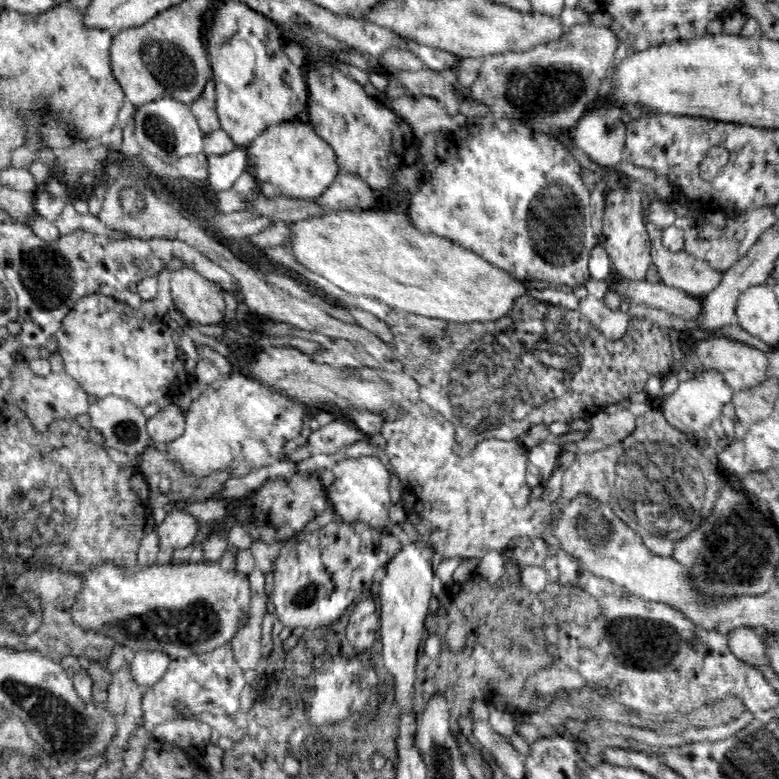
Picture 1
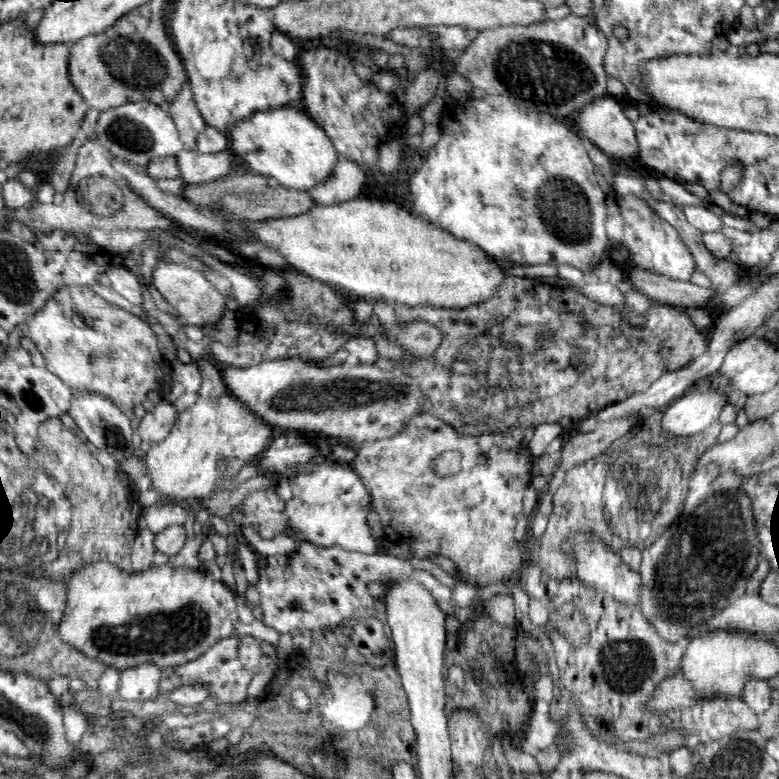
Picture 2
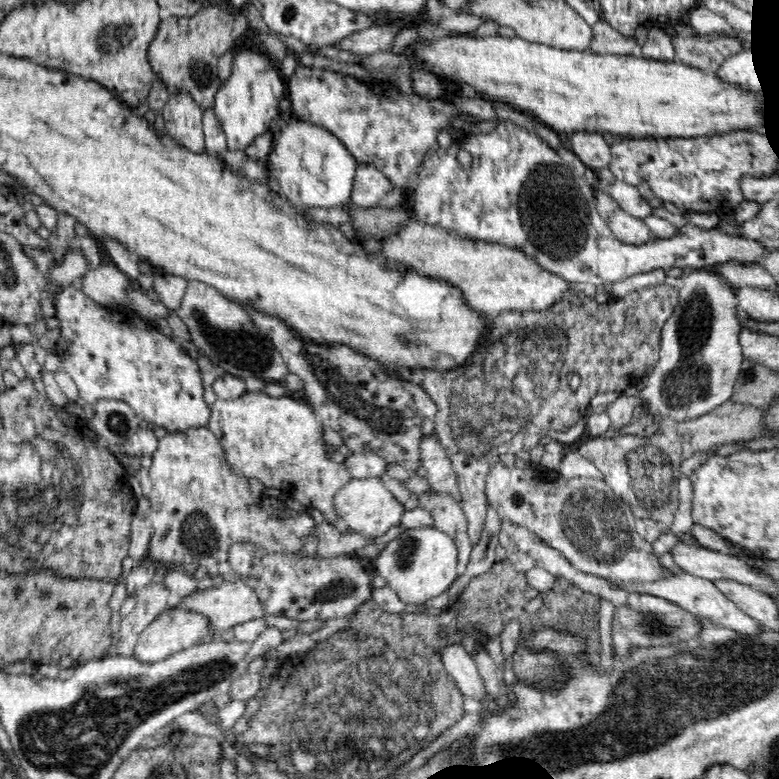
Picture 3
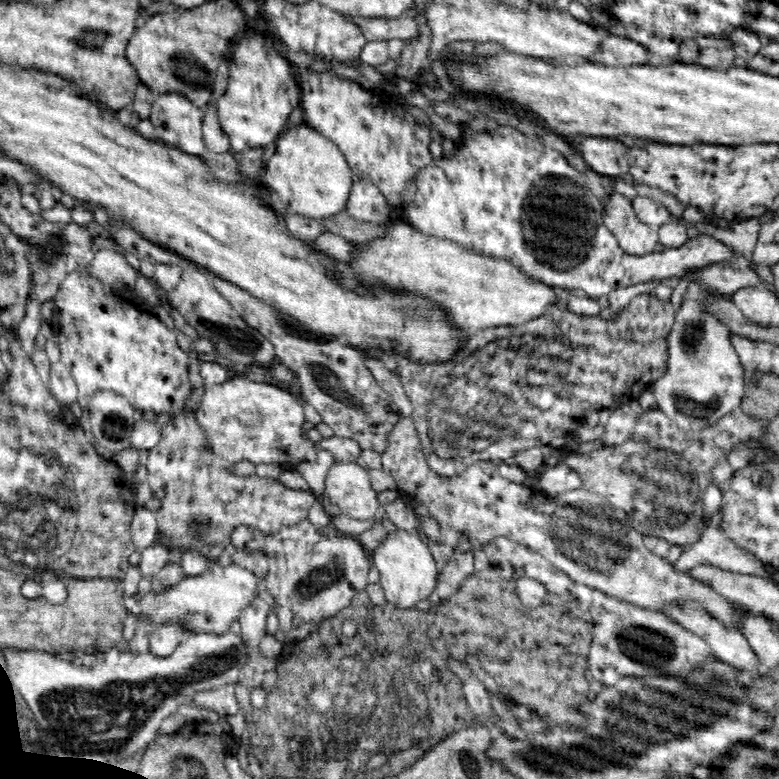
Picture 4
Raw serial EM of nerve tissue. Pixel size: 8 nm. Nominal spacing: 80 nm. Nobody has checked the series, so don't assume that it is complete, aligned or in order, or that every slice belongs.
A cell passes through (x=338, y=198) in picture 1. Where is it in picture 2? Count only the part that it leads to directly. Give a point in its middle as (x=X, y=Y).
(x=349, y=179)

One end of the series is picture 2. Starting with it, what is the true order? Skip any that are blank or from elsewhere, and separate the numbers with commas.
2, 1, 4, 3

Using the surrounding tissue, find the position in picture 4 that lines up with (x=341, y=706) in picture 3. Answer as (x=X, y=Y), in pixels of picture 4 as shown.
(x=341, y=705)

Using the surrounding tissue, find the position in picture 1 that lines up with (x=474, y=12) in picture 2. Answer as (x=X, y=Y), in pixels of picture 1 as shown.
(x=476, y=37)

